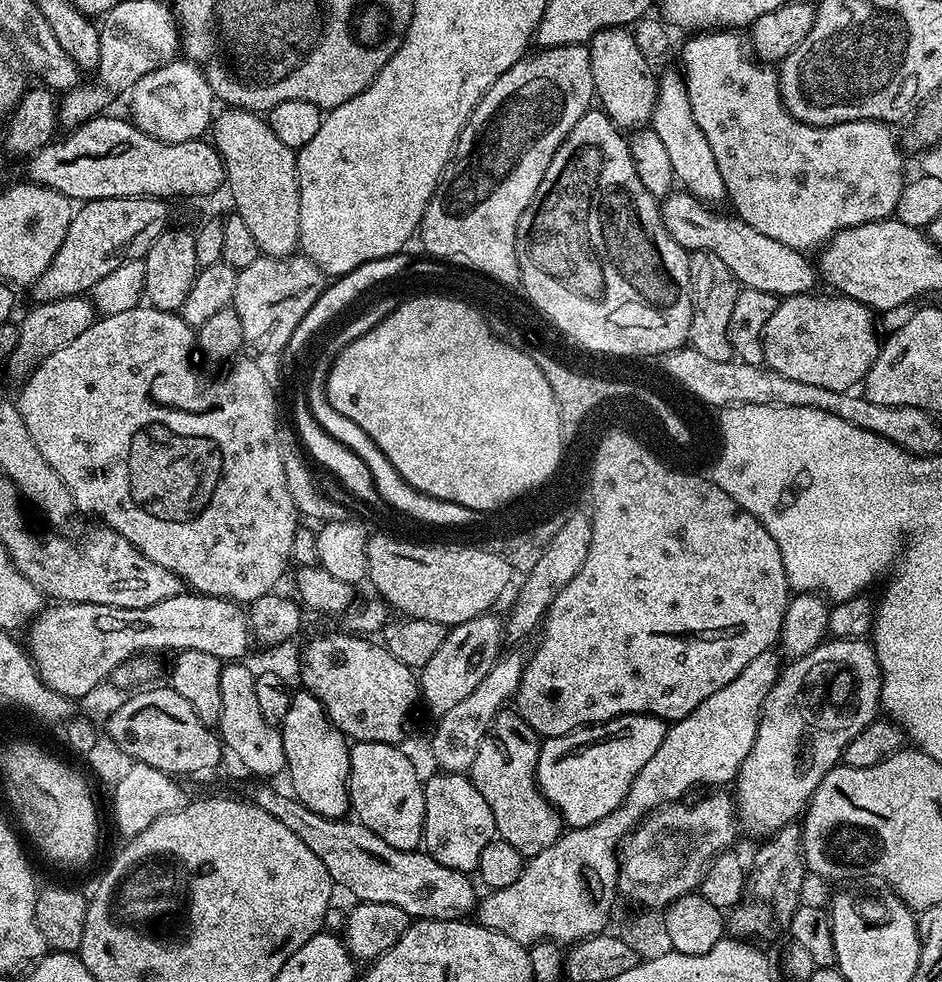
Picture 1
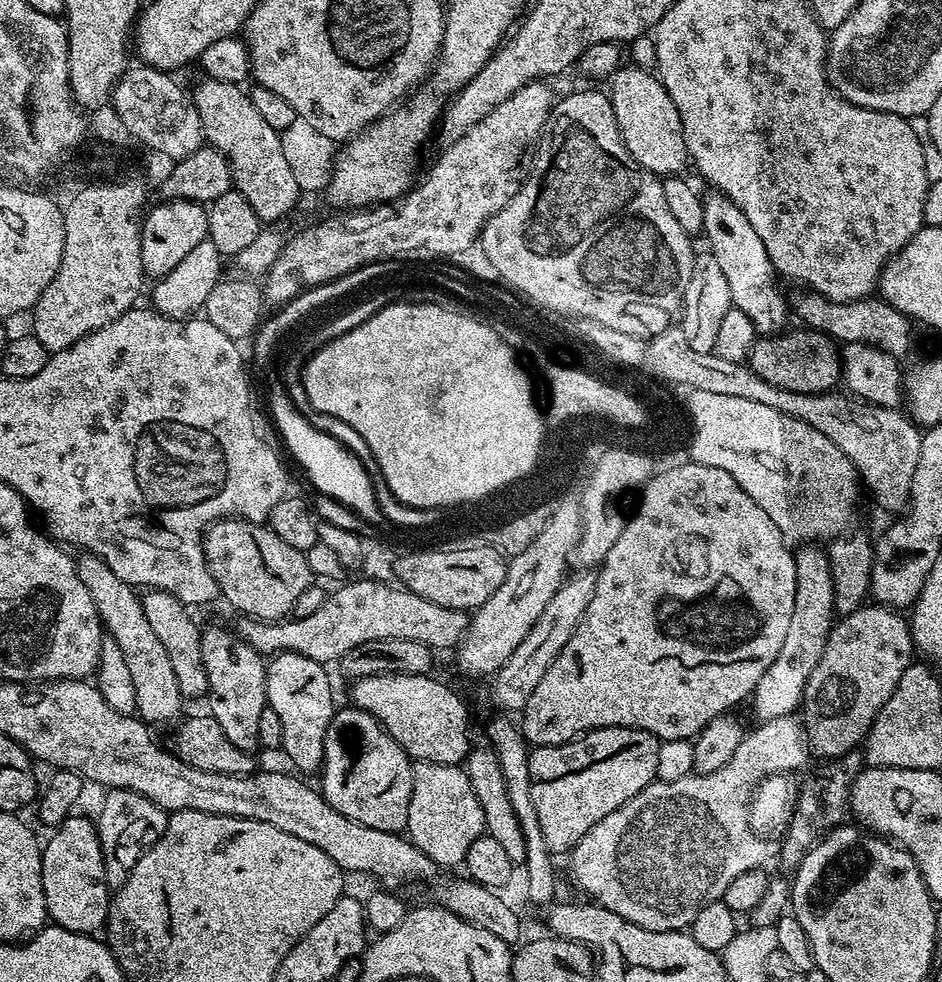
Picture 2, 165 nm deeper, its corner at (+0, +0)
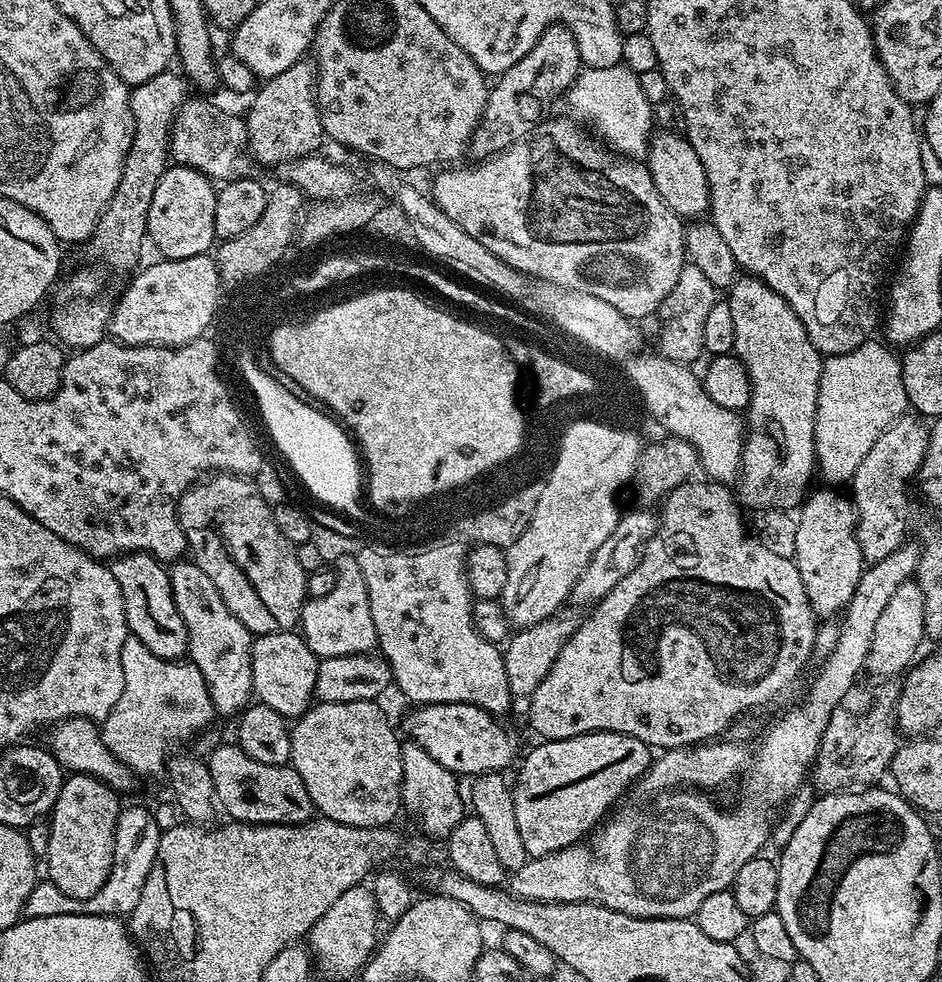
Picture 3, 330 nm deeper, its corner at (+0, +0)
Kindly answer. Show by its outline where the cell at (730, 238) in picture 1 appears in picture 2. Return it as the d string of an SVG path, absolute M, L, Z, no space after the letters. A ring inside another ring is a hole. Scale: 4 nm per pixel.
M800 290L796 297L791 297L790 308L800 320L805 320L809 329L823 332L825 336L841 345L852 343L868 344L870 347L880 348L886 354L903 358L912 348L913 321L909 320L894 306L890 306L883 298L875 295L865 296L863 300L850 302L834 302L824 296L817 296L815 292Z

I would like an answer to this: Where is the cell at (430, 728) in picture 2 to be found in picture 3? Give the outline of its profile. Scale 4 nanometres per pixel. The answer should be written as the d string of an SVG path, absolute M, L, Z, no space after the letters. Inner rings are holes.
M445 702L443 704L421 704L411 709L412 713L404 720L404 728L407 739L413 740L438 766L446 766L458 778L471 778L480 776L484 772L503 773L516 760L516 740L500 725L497 717L491 716L486 710L482 710L473 704L463 702Z

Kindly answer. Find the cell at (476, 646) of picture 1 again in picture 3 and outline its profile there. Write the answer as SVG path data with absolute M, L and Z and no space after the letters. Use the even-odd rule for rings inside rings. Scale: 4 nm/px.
M580 424L578 427L572 428L572 432L568 432L568 440L562 442L560 464L554 466L552 481L546 482L544 500L540 500L540 505L538 505L538 510L535 511L535 517L530 522L528 532L524 532L522 539L507 550L508 577L506 578L506 590L502 597L502 603L504 612L508 615L509 625L515 626L517 629L529 628L532 624L549 620L565 607L564 599L567 601L571 597L574 582L578 582L582 570L586 570L590 558L594 558L594 550L598 550L598 546L602 546L602 542L606 542L606 538L610 538L610 534L614 534L614 530L618 526L620 517L616 515L612 496L608 496L608 492L612 492L612 488L616 488L616 484L624 483L624 476L628 476L628 472L632 472L632 460L638 460L636 459L636 440L632 440L632 435L629 432L612 432L612 427L597 426L596 424Z

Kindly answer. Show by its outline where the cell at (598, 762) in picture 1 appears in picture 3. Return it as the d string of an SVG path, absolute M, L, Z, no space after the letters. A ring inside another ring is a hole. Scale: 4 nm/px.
M591 732L565 740L545 740L537 745L529 750L524 765L523 760L519 765L520 773L514 779L512 790L518 834L522 834L529 857L549 856L566 846L581 843L584 832L591 833L613 811L612 803L635 785L654 759L653 749L646 742L621 732Z

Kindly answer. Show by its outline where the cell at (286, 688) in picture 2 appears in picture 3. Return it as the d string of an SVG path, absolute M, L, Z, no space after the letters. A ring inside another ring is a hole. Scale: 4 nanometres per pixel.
M299 631L261 632L252 641L252 690L261 704L285 718L299 718L312 707L320 660Z

